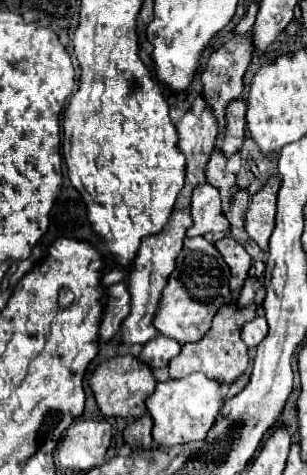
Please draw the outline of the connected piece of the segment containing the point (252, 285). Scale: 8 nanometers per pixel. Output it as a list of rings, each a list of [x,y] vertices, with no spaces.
[[[249,278],[247,284],[243,286],[243,290],[241,290],[239,296],[237,296],[237,304],[239,304],[241,308],[249,306],[251,302],[255,302],[255,304],[259,306],[261,300],[263,300],[263,296],[265,296],[263,282],[261,282],[261,280],[253,280],[253,278]]]

